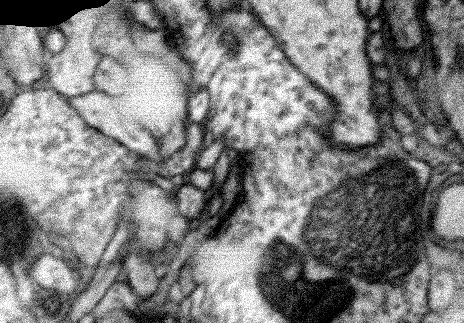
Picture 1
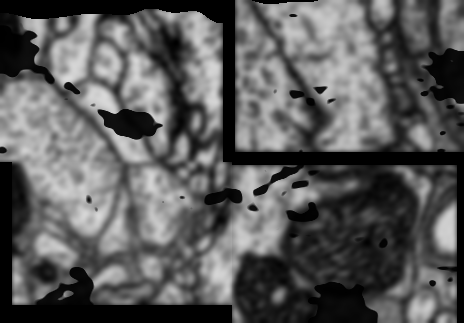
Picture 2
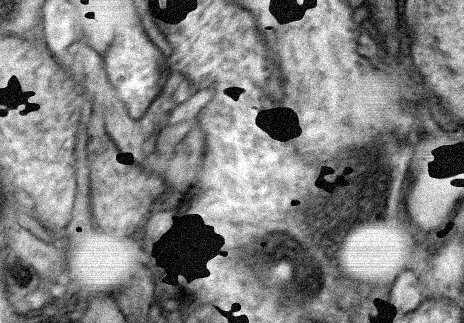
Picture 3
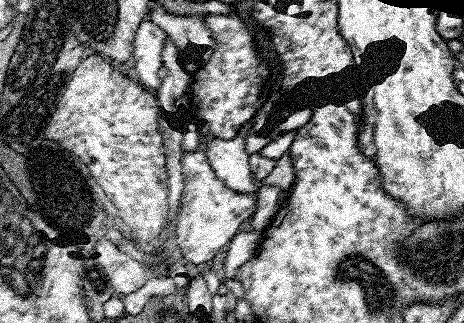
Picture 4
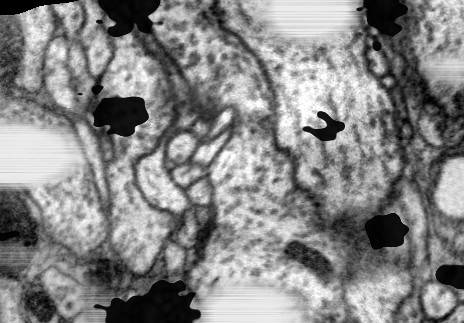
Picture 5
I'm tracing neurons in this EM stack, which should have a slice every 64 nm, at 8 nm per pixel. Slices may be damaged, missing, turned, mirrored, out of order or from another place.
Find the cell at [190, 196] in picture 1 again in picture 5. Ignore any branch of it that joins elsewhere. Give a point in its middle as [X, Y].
[185, 175]

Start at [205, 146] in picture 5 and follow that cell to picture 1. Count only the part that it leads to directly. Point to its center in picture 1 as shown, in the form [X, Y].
[202, 180]

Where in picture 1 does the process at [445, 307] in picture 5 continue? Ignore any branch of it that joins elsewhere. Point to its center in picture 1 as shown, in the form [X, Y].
[443, 287]

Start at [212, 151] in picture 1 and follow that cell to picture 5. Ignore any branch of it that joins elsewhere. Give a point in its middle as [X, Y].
[223, 121]

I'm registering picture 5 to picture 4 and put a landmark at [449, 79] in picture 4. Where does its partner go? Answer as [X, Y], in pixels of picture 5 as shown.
[358, 58]

